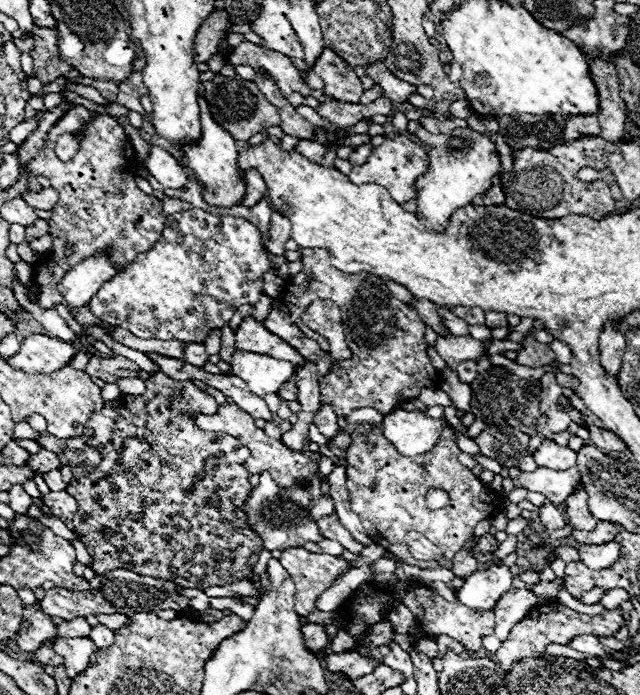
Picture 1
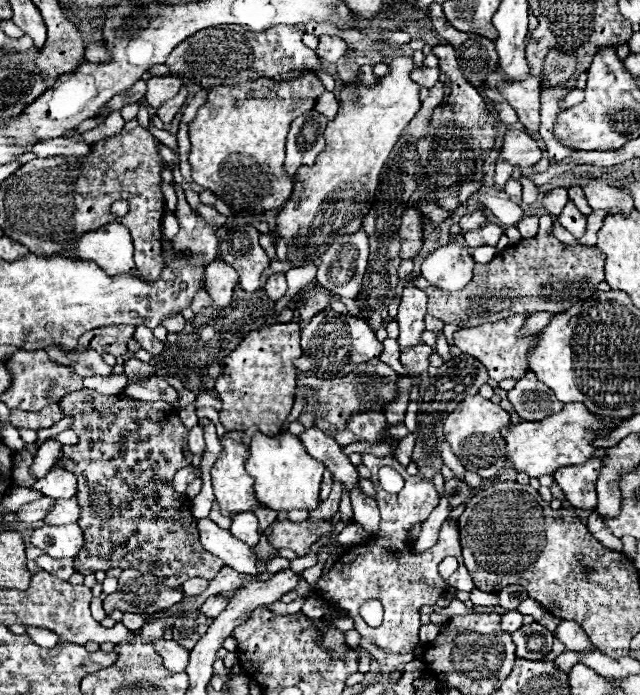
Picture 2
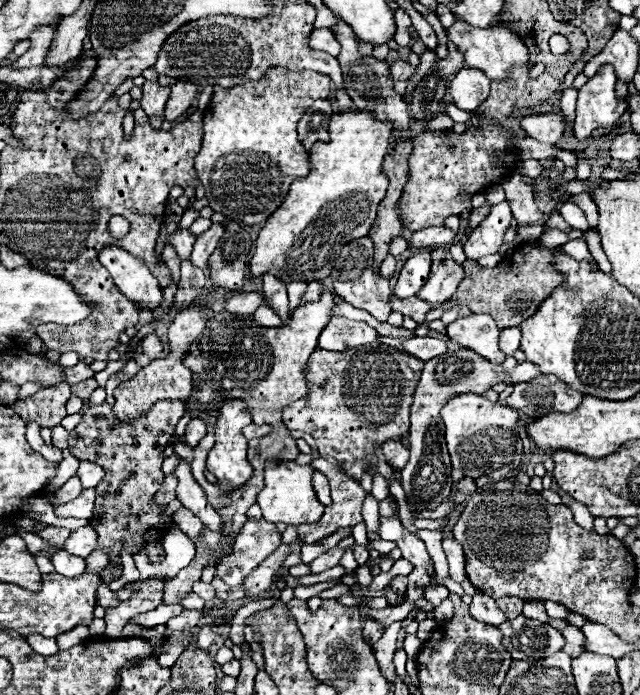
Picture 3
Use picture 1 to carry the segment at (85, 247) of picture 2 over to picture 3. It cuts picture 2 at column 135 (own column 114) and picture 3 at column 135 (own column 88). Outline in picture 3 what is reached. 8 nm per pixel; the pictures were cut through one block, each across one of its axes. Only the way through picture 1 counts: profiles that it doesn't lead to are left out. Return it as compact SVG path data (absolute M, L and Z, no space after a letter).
M108 246L98 254L100 264L110 272L118 290L142 308L154 310L162 302L162 288L150 274L144 260L132 256L124 248Z

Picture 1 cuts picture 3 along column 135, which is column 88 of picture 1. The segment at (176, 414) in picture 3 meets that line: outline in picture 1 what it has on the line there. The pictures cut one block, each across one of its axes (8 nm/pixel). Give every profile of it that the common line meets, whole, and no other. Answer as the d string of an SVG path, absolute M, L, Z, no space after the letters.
M158 370L158 372L148 376L144 394L140 394L140 396L120 394L116 400L106 402L104 408L94 412L90 416L82 436L62 440L62 438L54 438L52 434L44 432L36 438L42 448L56 452L64 464L68 460L68 466L70 466L76 481L72 481L66 492L72 498L76 498L76 502L78 502L78 524L76 524L76 528L80 530L78 538L86 544L88 554L94 560L94 572L96 574L106 574L108 570L114 570L114 568L126 568L126 570L132 570L140 576L156 576L162 580L176 580L176 584L180 584L182 588L204 590L208 586L226 586L226 584L234 584L238 580L246 580L248 574L254 570L254 566L258 562L258 554L262 552L264 546L262 546L262 538L250 528L248 516L244 512L244 500L248 500L248 496L252 494L252 486L248 482L248 472L244 468L248 448L244 448L240 444L240 440L232 438L230 434L204 432L200 428L196 428L196 424L194 424L196 414L216 414L216 408L218 408L218 402L210 394L206 394L204 390L194 386L190 380L172 380L172 378L164 376L164 372Z

